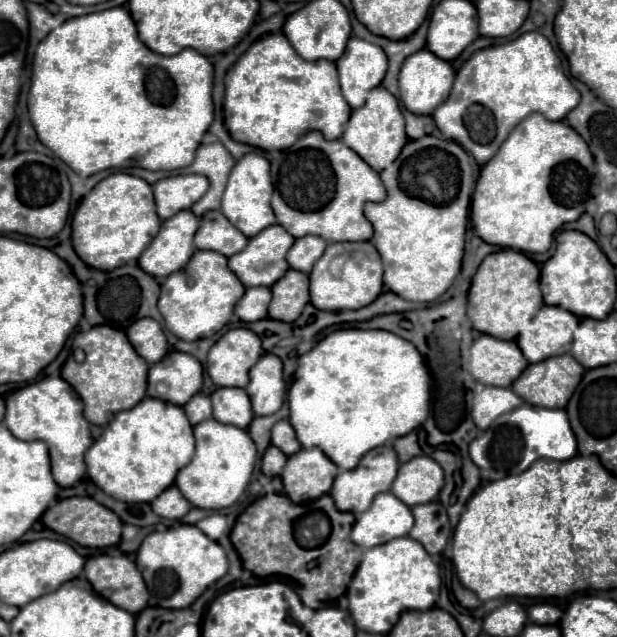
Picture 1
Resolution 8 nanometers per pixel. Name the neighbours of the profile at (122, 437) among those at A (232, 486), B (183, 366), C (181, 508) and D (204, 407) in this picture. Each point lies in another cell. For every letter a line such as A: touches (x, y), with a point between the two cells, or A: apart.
A: touches (190, 458)
B: touches (163, 400)
C: touches (161, 492)
D: touches (186, 416)

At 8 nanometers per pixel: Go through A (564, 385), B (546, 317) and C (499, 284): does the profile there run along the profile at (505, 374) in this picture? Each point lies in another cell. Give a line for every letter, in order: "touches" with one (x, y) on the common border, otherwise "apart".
A: touches (520, 375)
B: touches (520, 349)
C: touches (493, 336)

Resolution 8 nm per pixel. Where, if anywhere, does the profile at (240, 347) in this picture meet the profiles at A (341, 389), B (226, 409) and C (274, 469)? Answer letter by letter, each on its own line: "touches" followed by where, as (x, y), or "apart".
A: apart
B: touches (230, 386)
C: apart

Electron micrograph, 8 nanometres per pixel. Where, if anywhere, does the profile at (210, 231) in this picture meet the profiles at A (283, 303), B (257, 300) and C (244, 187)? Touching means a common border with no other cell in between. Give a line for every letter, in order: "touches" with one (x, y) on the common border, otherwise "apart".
A: apart
B: apart
C: touches (233, 225)

